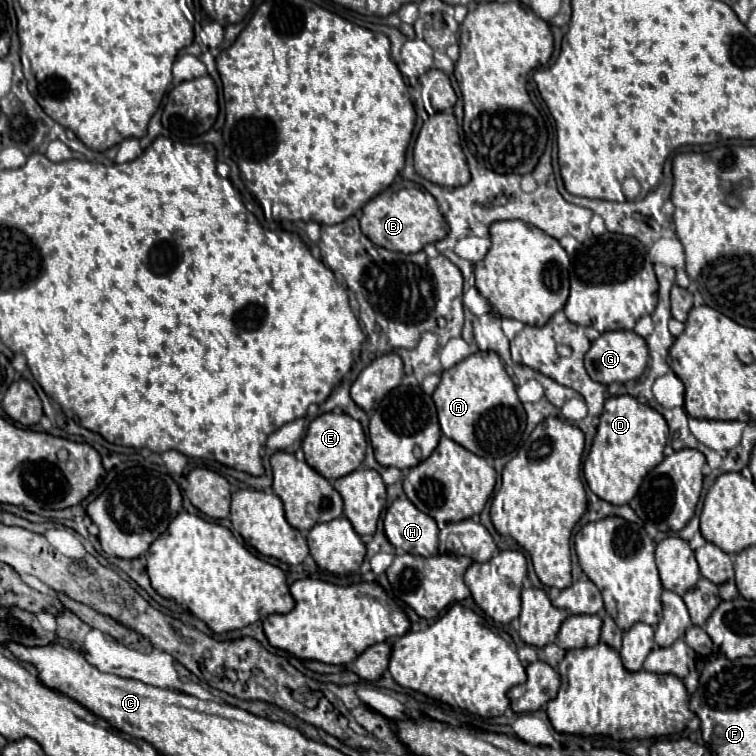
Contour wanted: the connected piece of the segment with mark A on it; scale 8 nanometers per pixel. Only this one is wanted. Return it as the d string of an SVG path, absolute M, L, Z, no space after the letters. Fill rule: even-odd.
M496 352L470 354L460 364L444 370L432 400L438 410L442 432L466 450L494 460L518 448L526 428L526 414L516 396L514 382Z

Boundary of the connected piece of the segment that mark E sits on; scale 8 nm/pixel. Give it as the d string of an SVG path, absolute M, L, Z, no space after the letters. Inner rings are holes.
M324 412L318 418L314 418L308 426L308 432L302 440L302 450L306 456L306 462L320 472L328 480L336 480L340 476L346 476L348 472L362 466L364 454L366 454L366 434L358 420L350 418L344 412Z

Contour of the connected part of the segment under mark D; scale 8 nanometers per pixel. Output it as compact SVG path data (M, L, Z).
M628 394L608 398L600 414L600 424L596 428L592 448L582 466L590 490L606 502L618 506L628 504L636 494L642 478L662 462L666 442L668 426L662 414Z

